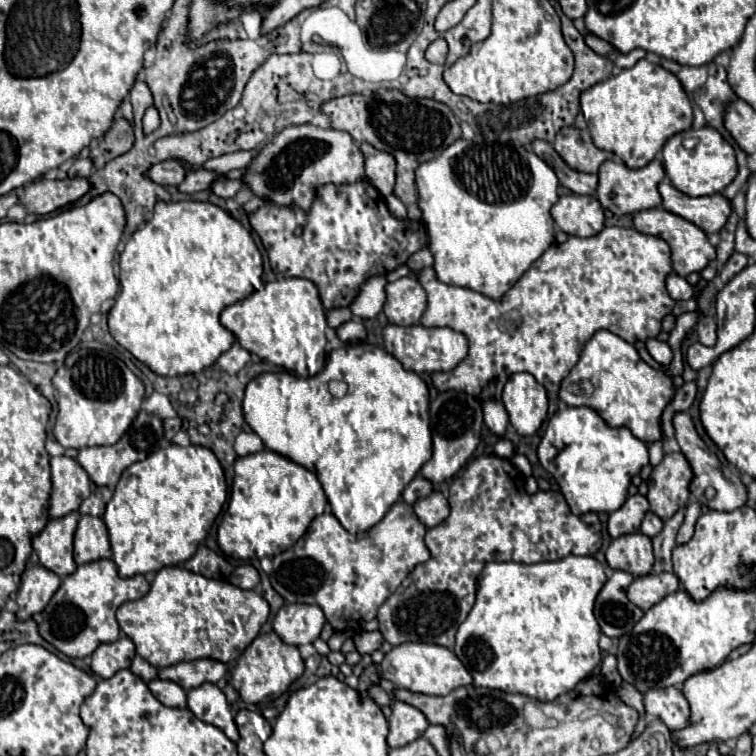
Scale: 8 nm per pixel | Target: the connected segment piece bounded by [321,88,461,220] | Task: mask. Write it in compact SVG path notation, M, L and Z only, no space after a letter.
M381 88L371 96L347 94L331 98L321 104L321 112L329 116L331 128L345 130L353 136L357 144L367 142L377 150L389 152L395 158L395 188L393 194L407 206L409 220L419 220L421 210L417 208L417 188L415 188L415 168L433 156L439 156L449 144L461 138L459 120L451 108L443 102L431 98L409 98L399 90Z

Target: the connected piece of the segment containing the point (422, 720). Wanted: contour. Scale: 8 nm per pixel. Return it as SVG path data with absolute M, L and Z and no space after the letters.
M399 700L391 706L391 710L393 714L389 718L389 736L387 736L387 744L391 748L405 746L423 736L429 722L421 710Z

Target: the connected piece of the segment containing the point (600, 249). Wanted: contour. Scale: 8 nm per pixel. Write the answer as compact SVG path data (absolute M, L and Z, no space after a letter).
M607 226L607 228L603 228L599 234L595 234L595 236L591 236L591 238L569 236L567 242L563 242L563 244L553 244L539 260L533 262L533 266L517 280L517 284L511 286L511 290L509 290L503 298L499 298L499 300L491 300L491 298L487 298L487 296L483 296L483 294L479 294L479 292L473 292L473 290L469 290L469 288L457 288L457 286L443 284L443 282L437 280L435 270L433 270L431 266L429 266L427 270L417 272L417 280L421 282L421 286L423 286L425 292L427 292L427 310L425 310L423 316L421 316L421 324L423 324L423 326L449 326L449 328L453 328L453 330L465 334L465 338L469 340L469 352L467 352L467 356L465 356L463 362L459 362L459 364L457 364L453 370L449 370L449 372L433 374L433 384L435 384L435 388L437 388L439 392L445 392L445 390L463 390L463 392L467 392L467 394L471 394L471 396L483 400L483 402L485 402L485 400L499 400L499 398L501 398L501 390L503 390L503 386L505 386L505 382L507 382L507 378L509 378L511 374L529 372L529 374L535 376L535 380L537 380L539 384L543 384L543 386L547 388L547 392L559 392L561 380L563 380L563 378L571 372L571 368L577 364L579 354L581 354L585 342L587 342L597 330L605 328L605 330L609 330L609 332L621 336L621 338L627 340L629 344L645 342L645 340L649 340L649 338L657 338L659 332L661 332L661 320L663 320L663 316L669 314L669 312L673 310L673 306L675 306L675 300L669 296L669 292L667 292L667 288L665 288L665 278L667 278L667 276L671 274L671 270L673 270L673 268L671 268L671 258L669 258L669 256L671 256L669 244L667 244L665 240L657 238L657 236L641 234L641 232L633 230L633 228Z

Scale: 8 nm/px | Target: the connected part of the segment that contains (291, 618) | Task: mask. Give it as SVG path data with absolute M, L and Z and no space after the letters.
M285 604L273 620L273 630L277 632L279 638L283 638L283 642L301 646L317 640L323 624L325 624L325 614L319 606Z

